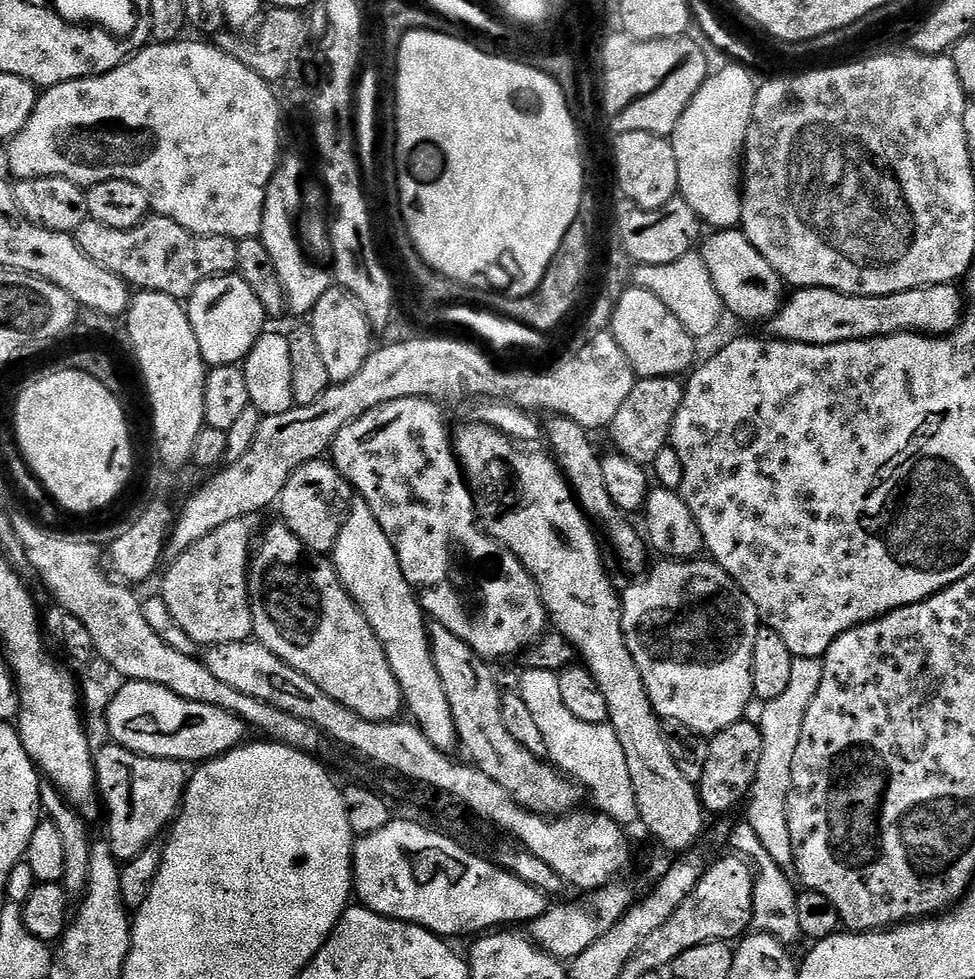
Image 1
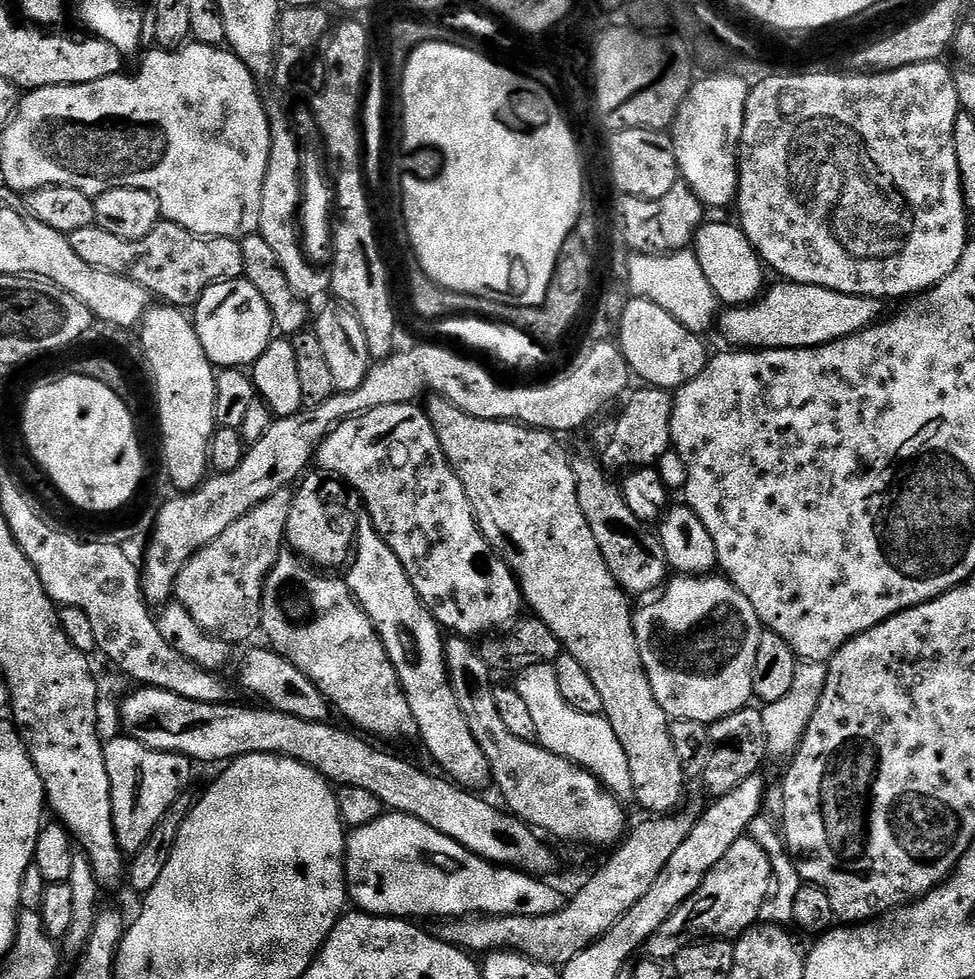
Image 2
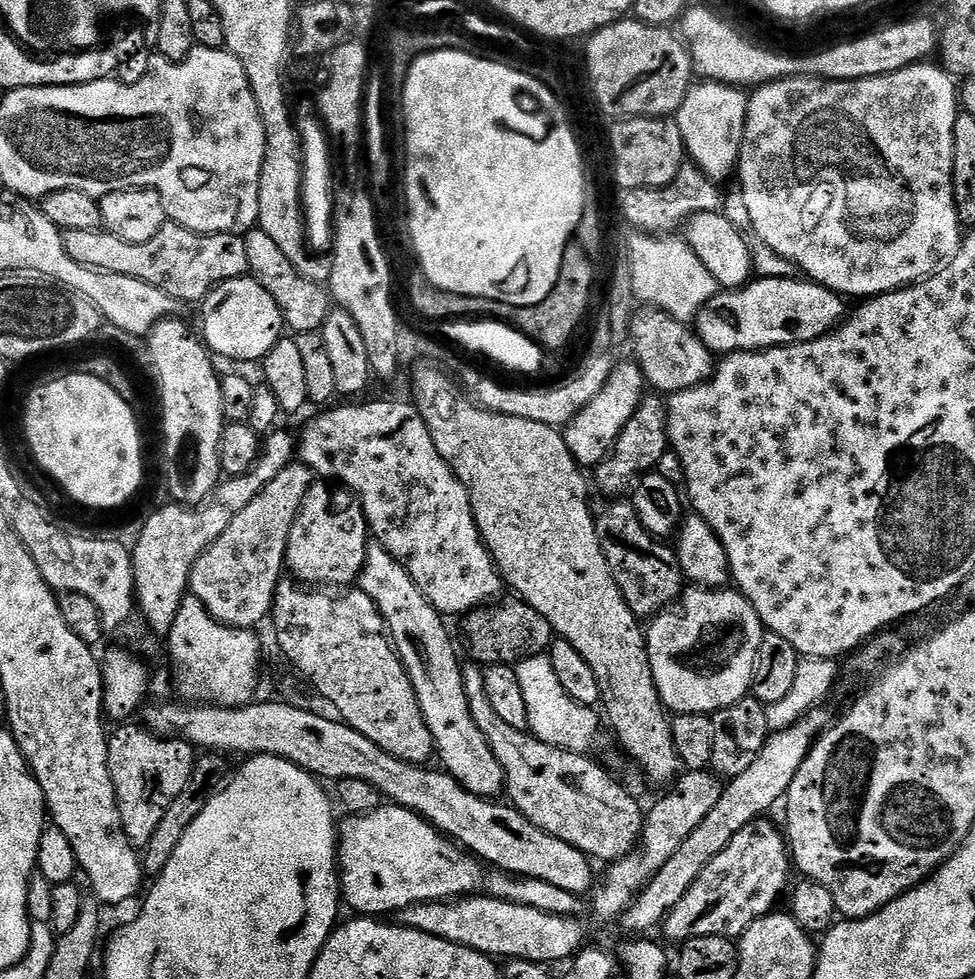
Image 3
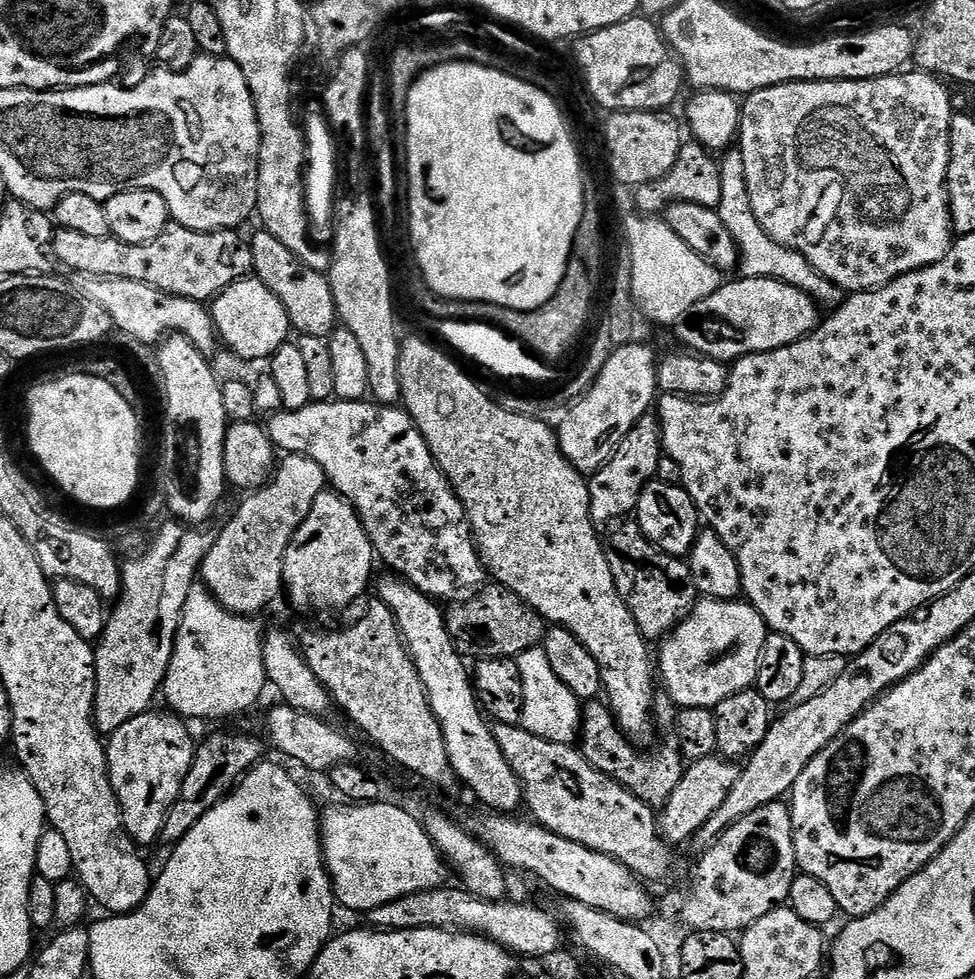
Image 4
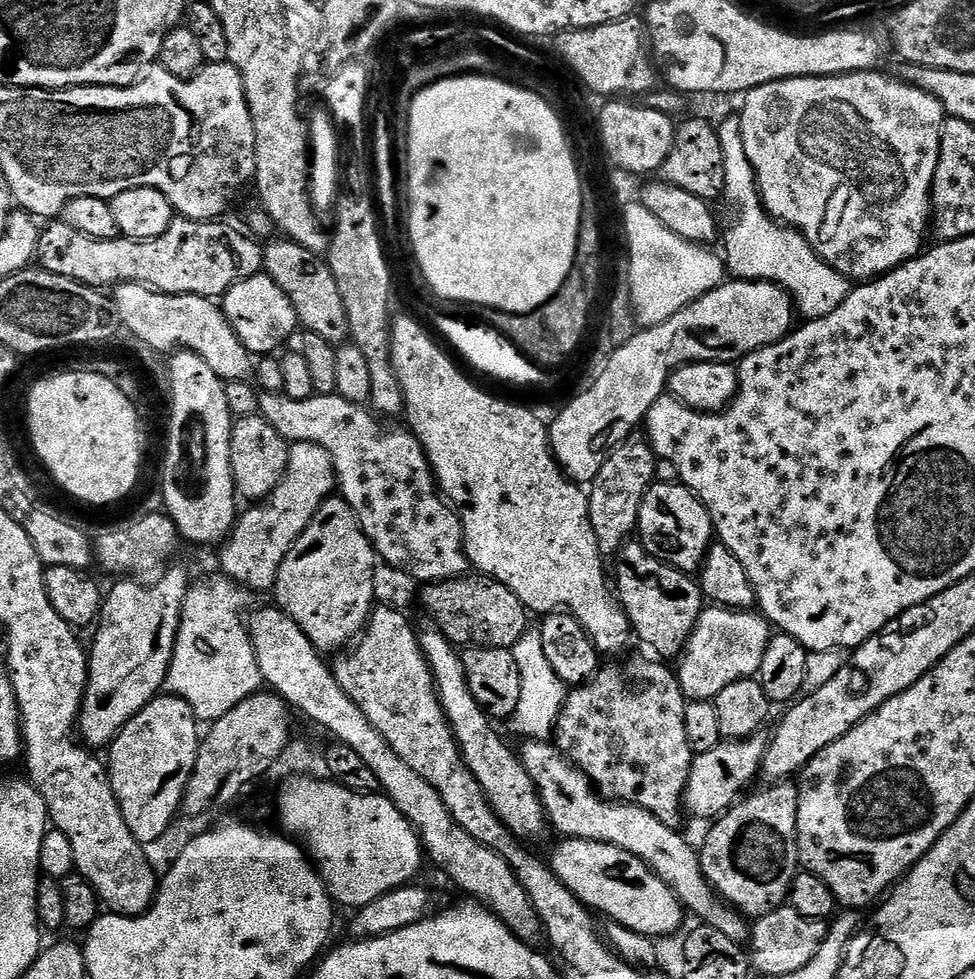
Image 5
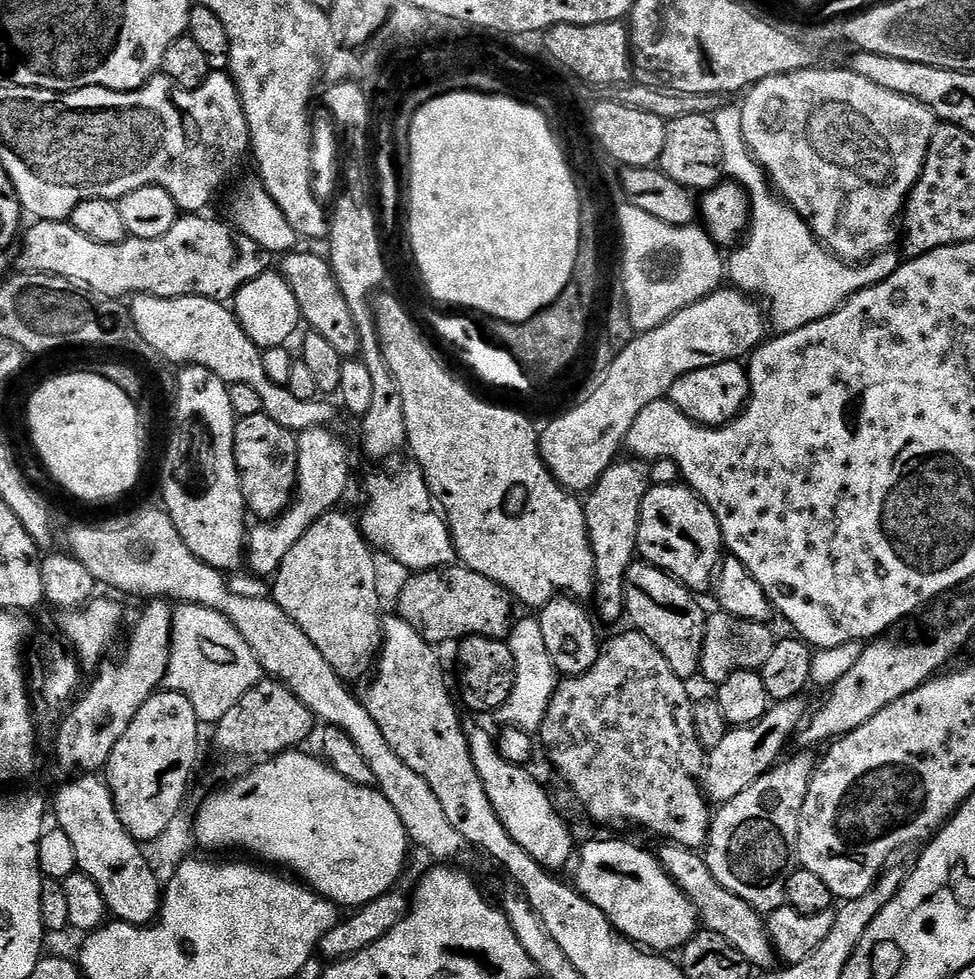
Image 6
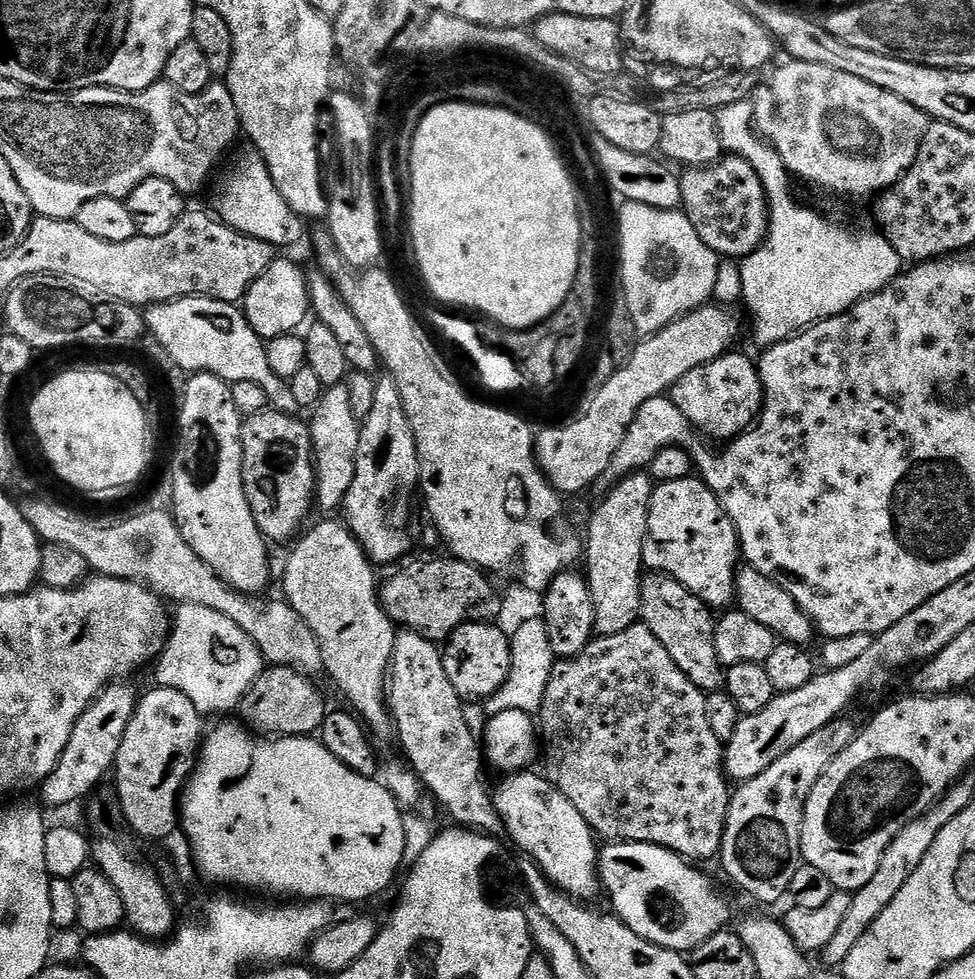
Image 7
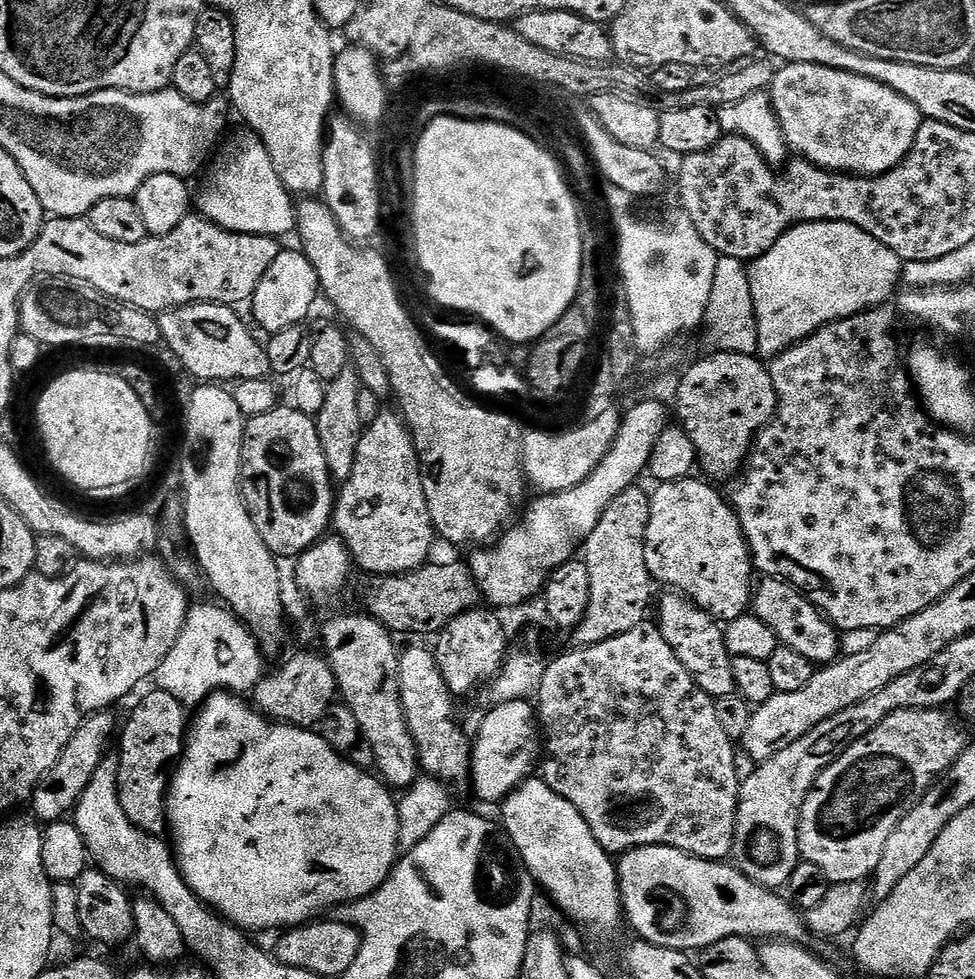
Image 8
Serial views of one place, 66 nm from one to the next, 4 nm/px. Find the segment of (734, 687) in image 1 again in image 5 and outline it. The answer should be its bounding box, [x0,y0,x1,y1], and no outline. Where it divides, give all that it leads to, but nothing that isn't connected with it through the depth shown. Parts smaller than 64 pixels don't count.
[678,606,773,701]

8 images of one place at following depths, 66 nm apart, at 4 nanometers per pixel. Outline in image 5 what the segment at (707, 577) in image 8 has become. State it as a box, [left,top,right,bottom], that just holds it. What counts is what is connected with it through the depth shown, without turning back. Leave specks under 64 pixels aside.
[638,483,714,573]

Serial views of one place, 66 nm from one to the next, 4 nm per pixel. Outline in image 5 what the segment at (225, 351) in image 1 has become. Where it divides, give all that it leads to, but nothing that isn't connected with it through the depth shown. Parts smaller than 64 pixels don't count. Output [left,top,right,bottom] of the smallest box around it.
[222,276,298,357]

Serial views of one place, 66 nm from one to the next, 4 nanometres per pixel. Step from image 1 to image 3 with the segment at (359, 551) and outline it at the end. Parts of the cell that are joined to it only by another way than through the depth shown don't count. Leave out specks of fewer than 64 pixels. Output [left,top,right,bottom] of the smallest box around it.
[358,542,505,798]

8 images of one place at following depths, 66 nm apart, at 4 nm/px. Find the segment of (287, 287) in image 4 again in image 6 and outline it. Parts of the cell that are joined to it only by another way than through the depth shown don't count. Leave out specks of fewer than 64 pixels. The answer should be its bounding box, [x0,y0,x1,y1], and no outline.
[278,251,359,357]

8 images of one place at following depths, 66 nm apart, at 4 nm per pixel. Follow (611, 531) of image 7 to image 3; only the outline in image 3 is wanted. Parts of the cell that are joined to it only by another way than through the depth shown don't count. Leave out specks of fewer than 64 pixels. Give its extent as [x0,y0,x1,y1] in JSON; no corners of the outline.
[594,394,670,498]

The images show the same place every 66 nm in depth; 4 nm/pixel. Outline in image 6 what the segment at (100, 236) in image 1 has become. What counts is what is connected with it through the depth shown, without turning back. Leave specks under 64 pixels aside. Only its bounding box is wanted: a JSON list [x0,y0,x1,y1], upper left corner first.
[14,214,266,302]

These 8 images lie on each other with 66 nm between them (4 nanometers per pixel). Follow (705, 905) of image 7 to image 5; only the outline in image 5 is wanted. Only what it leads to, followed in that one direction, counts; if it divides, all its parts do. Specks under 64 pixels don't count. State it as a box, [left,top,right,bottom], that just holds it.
[550,838,686,936]

